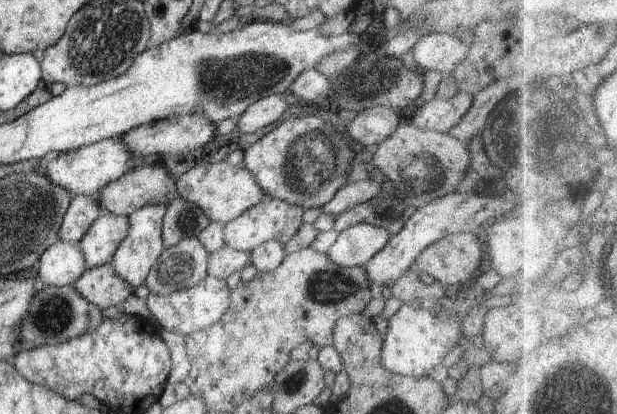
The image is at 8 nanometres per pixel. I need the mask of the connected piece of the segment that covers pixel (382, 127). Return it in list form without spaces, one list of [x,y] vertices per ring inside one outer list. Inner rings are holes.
[[[373,105],[356,113],[355,118],[347,123],[348,135],[365,148],[375,148],[388,137],[400,123],[400,111],[386,106]]]

